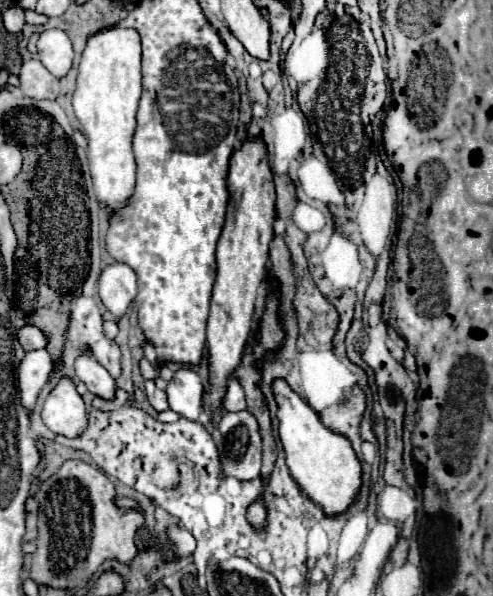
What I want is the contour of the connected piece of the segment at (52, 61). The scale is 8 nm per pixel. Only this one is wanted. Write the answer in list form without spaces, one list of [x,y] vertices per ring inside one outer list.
[[[45,30],[37,42],[39,60],[57,78],[69,74],[73,64],[73,46],[63,30]]]

